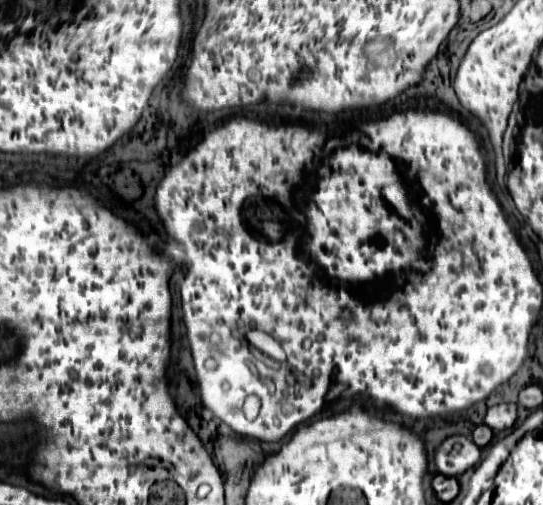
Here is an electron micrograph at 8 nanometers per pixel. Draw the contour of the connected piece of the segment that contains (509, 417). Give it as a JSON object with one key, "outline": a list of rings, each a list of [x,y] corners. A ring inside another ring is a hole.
{"outline":[[[498,404],[488,408],[488,414],[484,418],[484,424],[492,430],[506,430],[512,428],[516,422],[516,404]]]}

